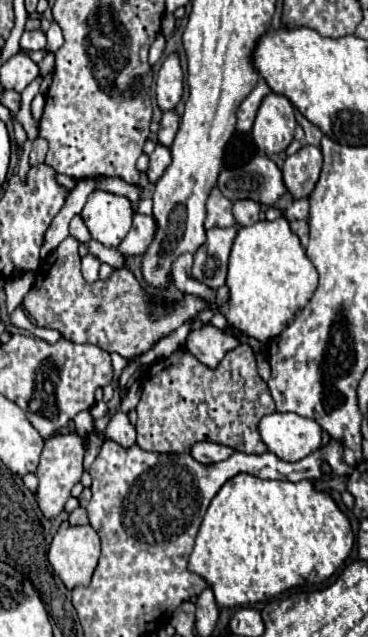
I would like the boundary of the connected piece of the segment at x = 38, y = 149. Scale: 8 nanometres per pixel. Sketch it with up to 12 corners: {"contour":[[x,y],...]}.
{"contour":[[41,136],[33,140],[29,154],[31,164],[45,160],[47,142]]}

